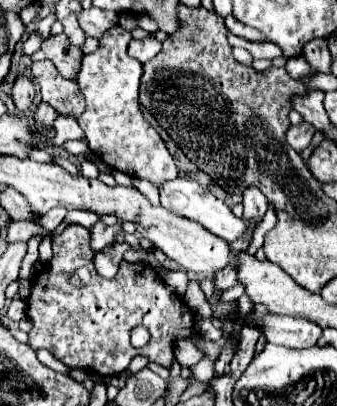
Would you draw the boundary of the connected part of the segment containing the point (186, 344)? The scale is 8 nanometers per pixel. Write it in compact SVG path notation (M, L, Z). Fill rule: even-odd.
M182 338L174 342L174 356L180 362L180 366L194 366L202 360L202 352L192 338Z

